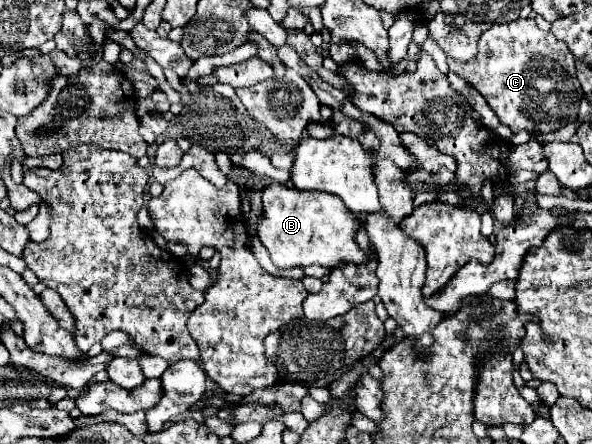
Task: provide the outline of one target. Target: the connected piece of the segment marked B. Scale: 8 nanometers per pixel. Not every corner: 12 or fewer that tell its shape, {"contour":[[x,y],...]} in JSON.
{"contour":[[269,183],[257,235],[277,267],[367,259],[339,197]]}

